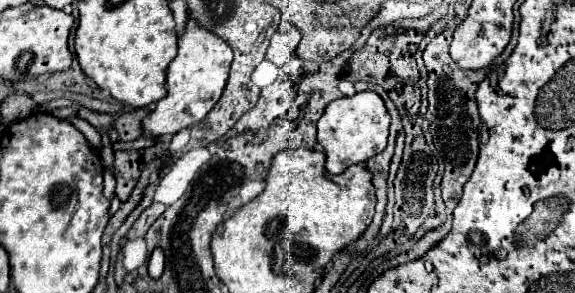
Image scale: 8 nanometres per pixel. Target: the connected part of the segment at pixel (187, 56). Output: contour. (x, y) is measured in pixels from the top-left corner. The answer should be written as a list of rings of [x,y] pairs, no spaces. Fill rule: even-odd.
[[[188,17],[184,33],[178,37],[178,55],[168,67],[168,95],[156,103],[156,109],[148,117],[144,117],[144,129],[156,137],[162,137],[166,133],[174,135],[180,129],[202,121],[226,87],[232,59],[234,51],[228,47],[228,43],[224,43],[224,39],[212,35],[208,29],[200,27],[196,19]]]

